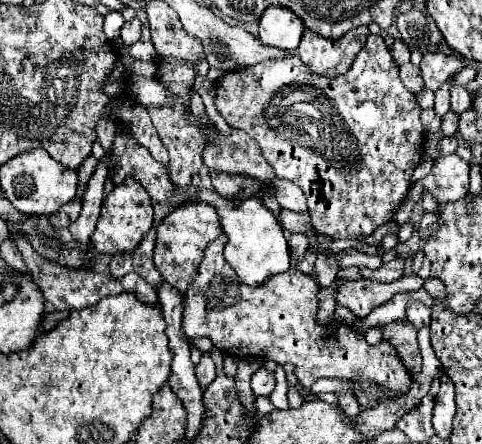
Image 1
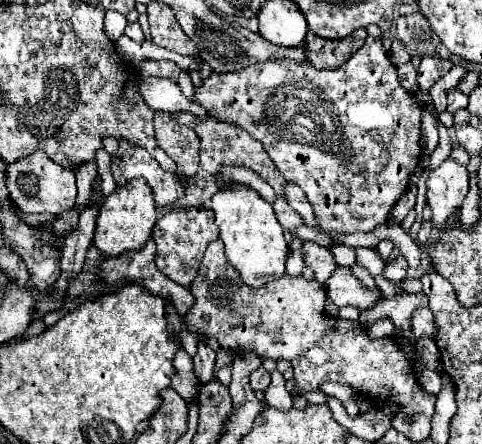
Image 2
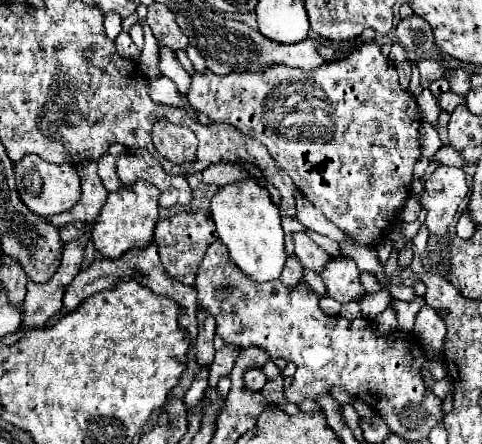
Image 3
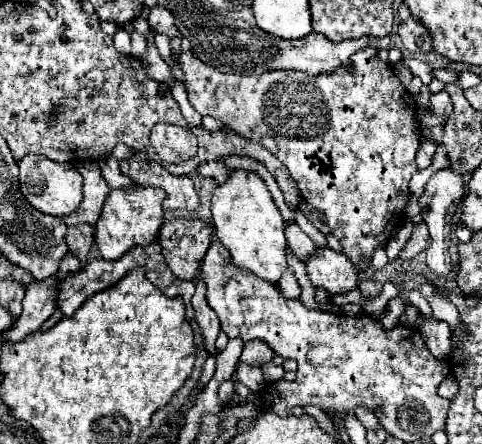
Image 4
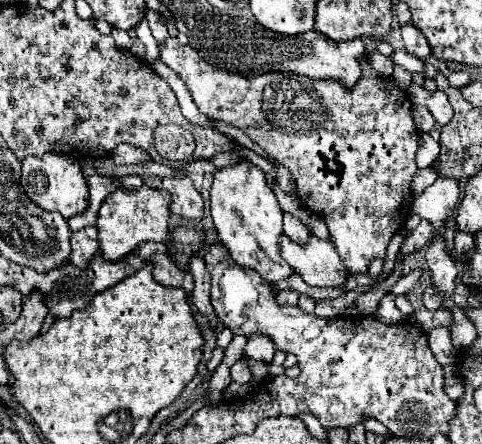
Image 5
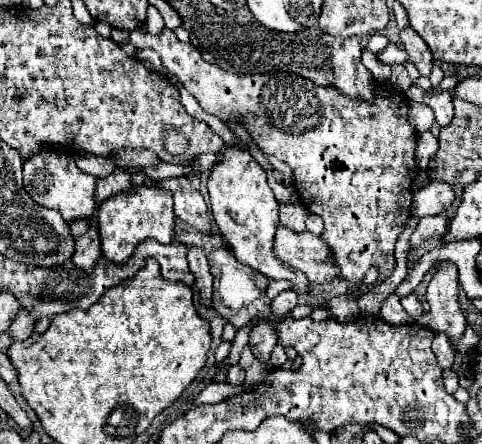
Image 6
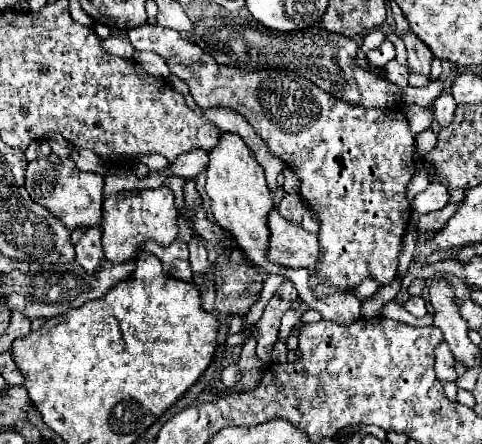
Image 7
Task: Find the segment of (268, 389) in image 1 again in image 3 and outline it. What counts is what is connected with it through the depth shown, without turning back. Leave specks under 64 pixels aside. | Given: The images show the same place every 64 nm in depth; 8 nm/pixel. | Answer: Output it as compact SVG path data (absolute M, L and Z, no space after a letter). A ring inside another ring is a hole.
M252 368L252 370L244 376L244 382L246 382L246 388L248 388L248 390L252 390L252 392L260 392L260 390L264 388L264 384L268 382L268 378L266 378L266 374L264 374L262 370Z

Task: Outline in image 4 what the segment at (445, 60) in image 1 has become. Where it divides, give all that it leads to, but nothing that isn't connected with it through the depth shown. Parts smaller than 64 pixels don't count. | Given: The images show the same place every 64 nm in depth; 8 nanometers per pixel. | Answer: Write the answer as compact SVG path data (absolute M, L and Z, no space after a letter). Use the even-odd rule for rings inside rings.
M404 58L404 62L408 62L408 68L416 74L416 76L420 76L420 80L428 86L432 80L434 80L434 74L432 74L432 66L430 64L426 64L426 62L422 62L422 60L416 60L416 58Z

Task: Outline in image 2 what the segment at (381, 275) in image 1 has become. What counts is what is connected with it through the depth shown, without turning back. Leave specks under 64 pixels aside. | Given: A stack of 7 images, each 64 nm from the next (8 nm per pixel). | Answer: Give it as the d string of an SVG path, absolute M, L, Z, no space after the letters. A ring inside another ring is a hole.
M398 256L396 260L390 260L386 262L386 268L384 268L384 278L390 280L390 282L402 282L406 278L406 260L404 256Z

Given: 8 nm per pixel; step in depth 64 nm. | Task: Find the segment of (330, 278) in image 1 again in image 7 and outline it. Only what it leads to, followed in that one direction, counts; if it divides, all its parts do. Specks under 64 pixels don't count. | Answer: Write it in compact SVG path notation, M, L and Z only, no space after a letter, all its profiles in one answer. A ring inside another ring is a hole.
M284 194L282 202L278 204L278 212L282 214L282 218L294 222L294 224L300 224L302 218L304 218L304 198L300 198L298 194Z

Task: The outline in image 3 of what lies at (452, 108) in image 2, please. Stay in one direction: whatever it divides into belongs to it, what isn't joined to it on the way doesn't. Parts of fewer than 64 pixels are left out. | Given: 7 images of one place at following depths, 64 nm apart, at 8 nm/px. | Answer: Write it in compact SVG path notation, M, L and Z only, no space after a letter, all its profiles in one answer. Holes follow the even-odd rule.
M448 90L446 94L442 94L442 96L438 98L440 108L442 108L442 110L446 110L446 112L454 112L454 108L456 108L456 106L460 106L460 104L464 104L464 102L466 102L466 98L464 98L464 96L460 96L460 94L454 94L452 90Z

